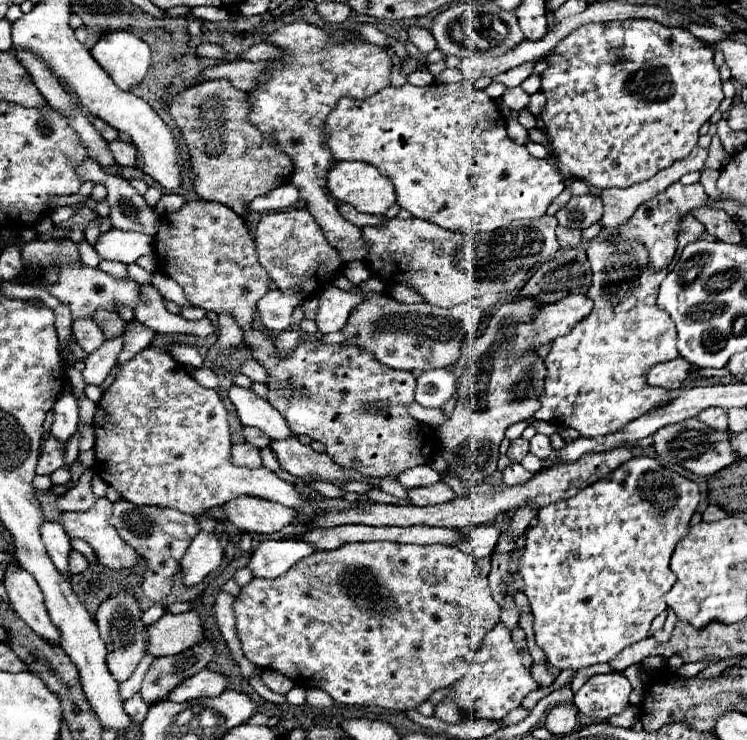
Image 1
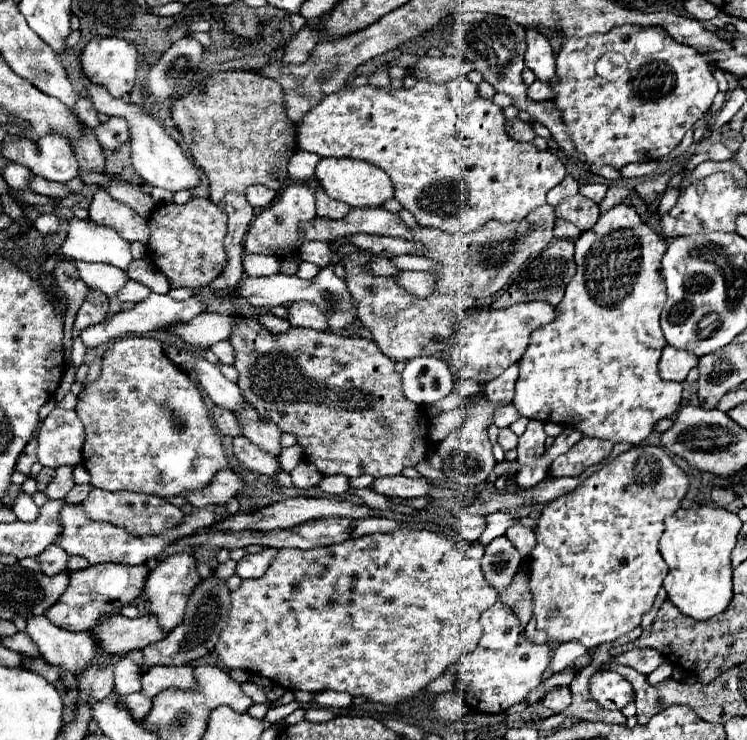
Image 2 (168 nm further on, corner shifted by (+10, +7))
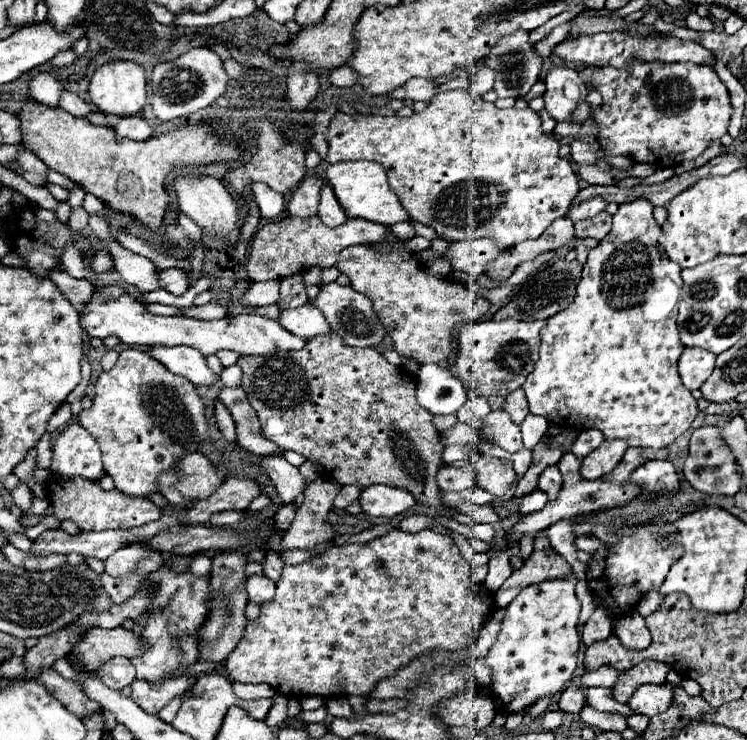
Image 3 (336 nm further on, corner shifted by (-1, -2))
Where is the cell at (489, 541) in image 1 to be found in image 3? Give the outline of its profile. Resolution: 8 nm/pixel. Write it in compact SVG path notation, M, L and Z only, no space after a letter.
M560 520L543 530L543 534L547 534L549 542L553 542L551 546L573 566L575 576L577 578L585 578L585 564L577 562L575 558L575 548L573 548L573 540L575 536L571 534L571 524L573 520Z

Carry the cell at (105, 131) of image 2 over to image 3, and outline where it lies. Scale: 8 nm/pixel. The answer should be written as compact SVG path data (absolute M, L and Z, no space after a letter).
M127 116L121 118L119 124L115 126L117 138L129 138L129 140L147 140L151 138L151 128L141 116Z

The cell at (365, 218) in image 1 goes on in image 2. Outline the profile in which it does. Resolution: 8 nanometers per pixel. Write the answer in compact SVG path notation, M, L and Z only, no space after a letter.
M322 187L316 189L316 211L318 211L318 217L324 217L324 219L342 219L350 207L346 203L340 203L340 201L334 201L330 199Z

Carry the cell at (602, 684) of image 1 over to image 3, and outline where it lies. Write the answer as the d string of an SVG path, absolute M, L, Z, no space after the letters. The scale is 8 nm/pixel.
M643 684L635 690L635 694L629 698L629 708L637 714L643 714L647 718L659 714L659 712L665 712L671 704L673 696L671 696L671 688L661 684Z

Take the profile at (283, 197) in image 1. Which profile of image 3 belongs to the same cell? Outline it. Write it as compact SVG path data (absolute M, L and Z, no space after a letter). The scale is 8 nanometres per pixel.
M253 184L253 194L257 200L257 206L261 210L261 216L267 220L277 220L285 212L285 196L281 192L271 190L267 184Z

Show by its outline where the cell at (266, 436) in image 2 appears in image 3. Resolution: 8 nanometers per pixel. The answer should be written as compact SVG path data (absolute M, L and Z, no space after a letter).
M221 388L219 390L219 400L227 406L231 412L235 426L237 426L237 444L243 446L245 450L257 454L257 456L269 456L269 454L279 454L279 446L275 446L271 440L263 438L259 430L259 420L255 410L251 408L245 390L239 388Z

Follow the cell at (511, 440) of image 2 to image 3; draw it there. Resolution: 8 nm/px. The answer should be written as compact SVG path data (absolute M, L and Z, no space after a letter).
M505 410L491 411L485 418L483 428L479 430L480 436L497 446L501 446L507 452L519 452L523 448L521 442L521 428L511 422L509 414Z

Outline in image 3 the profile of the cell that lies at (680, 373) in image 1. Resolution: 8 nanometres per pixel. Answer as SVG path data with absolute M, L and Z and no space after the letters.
M685 348L679 358L679 374L683 384L689 390L701 388L701 384L713 372L713 366L715 366L715 356L709 350Z

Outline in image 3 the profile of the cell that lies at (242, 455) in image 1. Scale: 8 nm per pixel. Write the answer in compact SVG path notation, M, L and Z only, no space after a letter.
M263 456L259 460L259 466L273 480L273 484L285 504L293 502L297 498L297 494L301 494L305 490L305 480L299 474L299 468L289 464L283 456Z

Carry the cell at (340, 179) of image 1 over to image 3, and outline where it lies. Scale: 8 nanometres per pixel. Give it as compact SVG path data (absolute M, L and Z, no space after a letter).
M359 160L359 162L331 164L327 168L327 180L329 180L341 208L345 210L345 214L349 218L363 218L363 220L371 220L377 224L385 224L385 226L391 226L395 222L403 222L409 218L409 214L403 212L403 204L393 194L391 186L387 182L385 168L377 162Z

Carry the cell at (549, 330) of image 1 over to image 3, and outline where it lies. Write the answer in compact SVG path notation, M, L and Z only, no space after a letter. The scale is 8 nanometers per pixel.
M489 320L465 324L459 332L457 374L467 390L479 396L507 396L519 388L539 358L539 332L547 320Z

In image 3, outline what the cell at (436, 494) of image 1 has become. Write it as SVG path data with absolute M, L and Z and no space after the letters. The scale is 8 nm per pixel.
M371 486L361 492L359 502L363 506L363 512L369 516L397 516L407 512L411 506L415 506L415 496L407 494L405 490L399 490L395 486Z

